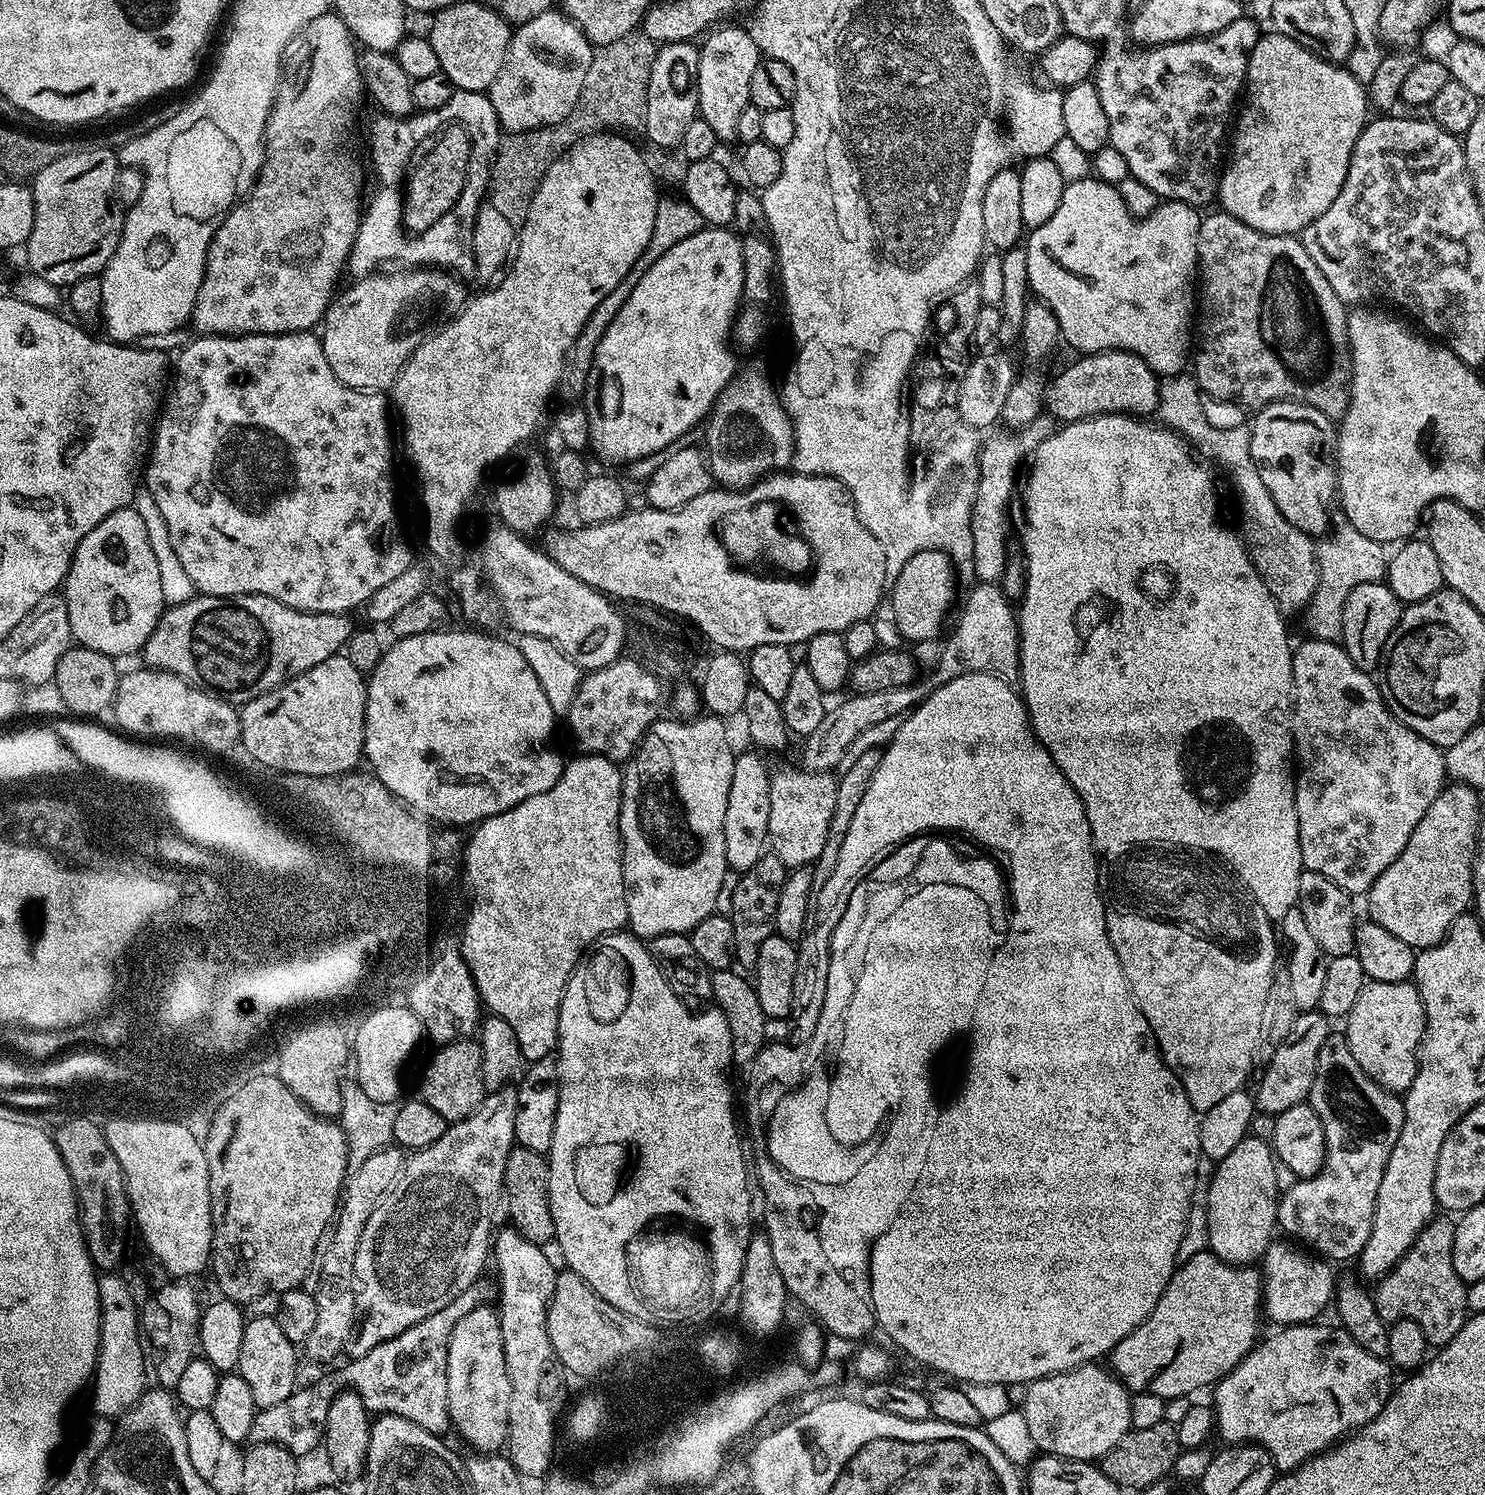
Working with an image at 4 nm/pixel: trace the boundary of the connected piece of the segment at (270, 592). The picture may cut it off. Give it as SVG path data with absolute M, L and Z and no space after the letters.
M315 331L306 332L283 332L282 334L258 334L249 332L246 336L206 336L203 334L195 337L180 352L180 357L174 360L174 379L170 384L170 391L163 401L162 407L158 413L158 419L154 425L154 435L150 440L150 455L146 460L146 467L142 472L143 483L146 485L146 491L154 498L154 503L158 510L162 510L162 518L166 522L166 530L170 530L170 542L174 546L174 554L182 562L182 567L186 569L186 574L190 574L190 582L194 582L197 593L206 596L265 596L274 598L294 610L303 612L321 612L322 614L348 614L353 610L359 609L368 603L386 582L393 578L398 578L402 570L406 570L409 564L413 563L412 548L408 545L408 540L404 537L404 528L400 525L400 508L396 505L396 472L392 469L392 428L388 425L388 408L390 412L390 400L387 395L378 392L366 392L359 388L346 386L330 370L330 362L326 362L324 347L320 341L320 336Z

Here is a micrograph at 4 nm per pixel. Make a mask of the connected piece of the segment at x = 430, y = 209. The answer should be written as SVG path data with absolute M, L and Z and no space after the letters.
M448 118L440 126L434 126L428 146L424 146L424 138L412 146L410 158L406 160L408 166L402 170L396 184L392 184L392 192L398 192L400 202L398 228L408 244L418 244L420 236L424 234L424 226L428 226L432 220L454 212L454 200L460 200L460 194L466 192L470 176L468 160L472 160L472 154L468 154L468 148L472 146L472 138L474 136L468 128L468 122Z

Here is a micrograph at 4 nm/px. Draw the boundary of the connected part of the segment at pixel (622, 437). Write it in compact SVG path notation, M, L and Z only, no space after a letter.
M705 226L699 228L690 238L682 238L678 246L670 246L670 250L650 267L638 281L638 286L630 293L617 316L609 324L609 328L598 342L598 348L593 356L593 364L589 368L588 380L582 393L582 407L588 412L589 445L591 451L596 451L604 460L613 460L616 464L627 466L636 459L646 458L655 452L671 449L684 434L695 429L712 411L713 406L723 388L731 382L738 372L734 357L734 349L729 343L729 332L732 321L741 307L743 294L743 246L741 237L728 226Z

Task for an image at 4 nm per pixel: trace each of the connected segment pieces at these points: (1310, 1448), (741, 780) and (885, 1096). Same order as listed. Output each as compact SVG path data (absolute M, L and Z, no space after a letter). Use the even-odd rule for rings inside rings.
M1320 1323L1289 1324L1276 1330L1278 1332L1274 1333L1273 1336L1265 1335L1259 1341L1258 1346L1248 1352L1246 1358L1242 1358L1242 1362L1238 1362L1238 1366L1234 1366L1234 1370L1230 1370L1227 1376L1223 1376L1214 1385L1214 1393L1216 1392L1216 1404L1214 1403L1214 1411L1216 1413L1215 1431L1218 1436L1220 1434L1221 1438L1224 1439L1223 1443L1228 1446L1257 1444L1259 1448L1265 1448L1270 1454L1270 1458L1276 1463L1277 1473L1280 1474L1293 1472L1295 1468L1302 1466L1310 1458L1314 1458L1317 1454L1326 1451L1327 1448L1331 1448L1337 1442L1345 1439L1349 1434L1368 1425L1384 1409L1394 1388L1394 1379L1392 1380L1394 1372L1387 1359L1368 1353L1343 1327L1335 1326L1336 1328L1331 1328L1328 1324Z
M759 751L740 752L734 762L734 778L730 782L730 802L726 802L726 862L731 871L739 874L750 870L754 862L764 855L766 845L769 843L768 823L770 822L770 768L764 765L764 760Z
M964 672L960 676L955 676L950 682L946 682L942 687L932 689L932 693L907 713L898 725L897 732L883 749L878 762L878 770L874 770L866 795L862 797L862 802L858 805L853 820L850 821L850 830L846 830L846 838L842 838L838 866L834 866L834 874L830 874L830 879L826 882L822 895L814 901L814 916L824 918L828 914L834 914L834 916L844 914L844 924L840 924L840 932L836 932L836 948L830 949L830 974L826 978L826 998L822 1002L822 1018L818 1022L814 1037L814 1044L820 1047L820 1057L817 1060L815 1057L814 1063L809 1067L801 1083L786 1086L786 1090L774 1100L774 1106L770 1106L770 1108L760 1106L758 1112L754 1112L754 1116L746 1116L746 1126L749 1128L751 1139L758 1141L763 1156L766 1156L770 1152L770 1148L773 1148L780 1163L787 1167L794 1166L794 1174L804 1190L818 1188L821 1182L826 1186L826 1192L814 1192L814 1198L804 1198L804 1200L808 1200L808 1206L810 1206L810 1212L806 1216L808 1216L810 1224L814 1226L814 1238L820 1245L821 1251L828 1256L828 1265L841 1272L857 1292L868 1294L872 1288L870 1303L872 1311L876 1313L877 1325L881 1329L884 1327L885 1334L910 1359L917 1360L918 1363L925 1364L926 1367L933 1368L936 1372L941 1372L944 1375L941 1377L951 1378L953 1381L963 1382L965 1385L1020 1384L1019 1386L1024 1386L1033 1380L1040 1380L1043 1376L1068 1372L1072 1368L1079 1368L1082 1364L1099 1361L1101 1359L1099 1356L1107 1357L1112 1348L1118 1346L1118 1342L1122 1342L1122 1338L1126 1338L1126 1334L1133 1332L1148 1317L1150 1310L1154 1310L1154 1306L1158 1306L1158 1298L1162 1298L1162 1290L1166 1290L1170 1278L1176 1273L1178 1267L1176 1262L1178 1246L1182 1242L1182 1234L1186 1230L1196 1171L1198 1170L1198 1158L1201 1155L1199 1146L1201 1117L1192 1109L1190 1098L1186 1098L1186 1090L1182 1090L1178 1078L1168 1069L1166 1062L1161 1058L1160 1048L1156 1045L1154 1034L1144 1015L1136 1008L1136 1000L1132 997L1132 991L1126 982L1126 974L1122 974L1122 962L1118 962L1118 954L1114 954L1114 946L1110 946L1110 938L1106 930L1104 897L1100 891L1098 853L1092 844L1090 826L1084 817L1084 807L1078 794L1062 774L1062 770L1052 761L1050 754L1040 745L1038 738L1032 732L1032 724L1028 721L1028 708L1024 705L1024 697L1009 681L1000 676L992 676L988 672ZM935 824L953 824L955 828L968 828L971 832L976 832L976 836L980 836L980 840L984 840L984 844L992 844L992 848L1000 848L1000 852L1008 852L1008 860L1012 860L1012 876L1004 876L1004 872L1000 872L1000 864L992 864L992 860L988 860L984 856L984 852L980 852L980 848L976 848L976 844L968 844L968 840L916 840L916 844L908 844L908 848L904 848L904 852L896 852L896 856L892 856L892 860L888 860L888 864L884 864L884 868L880 868L880 872L876 872L876 876L880 876L880 880L872 880L872 884L868 884L864 888L860 886L860 892L851 892L853 884L857 883L860 876L860 868L869 868L870 870L872 864L876 864L876 860L880 860L880 856L884 856L884 852L888 852L888 847L896 844L896 840L908 836L908 832L917 832L920 828L933 828ZM846 900L848 909L838 912L840 904ZM907 1196L916 1196L913 1198L912 1204L916 1207L921 1222L932 1224L928 1228L928 1241L924 1244L925 1252L907 1252L904 1249L904 1223L908 1220L908 1216L904 1212L908 1212L912 1208Z

